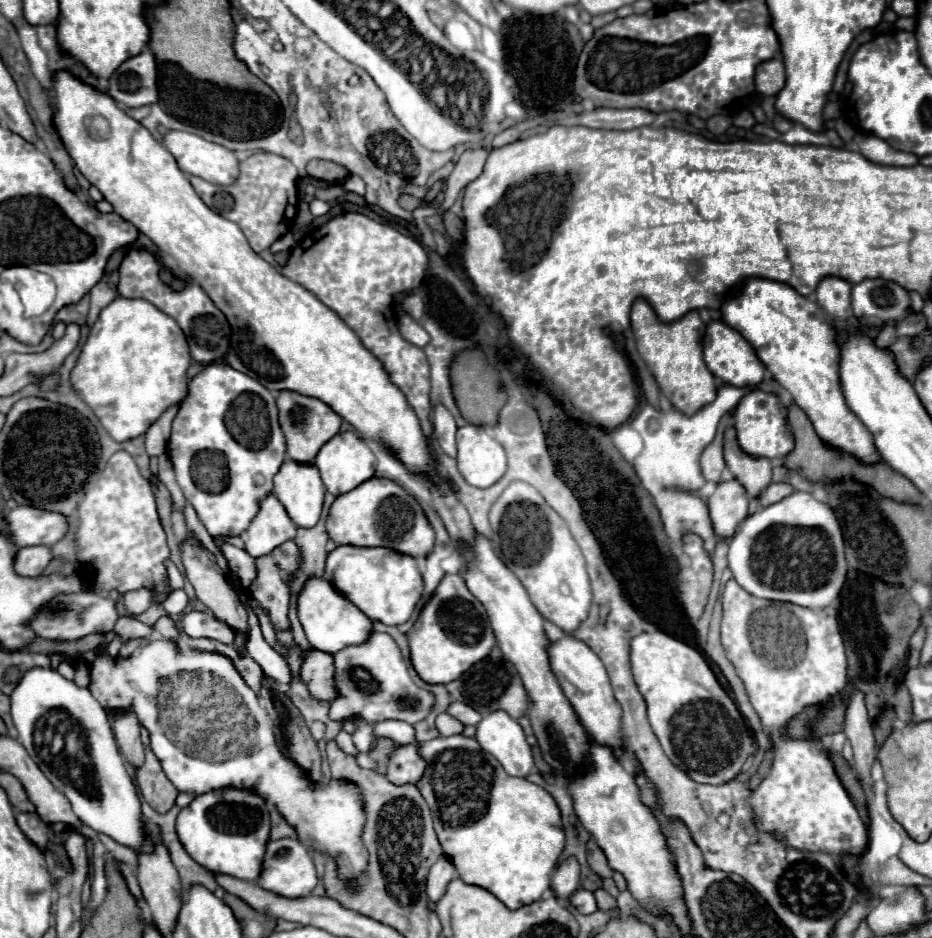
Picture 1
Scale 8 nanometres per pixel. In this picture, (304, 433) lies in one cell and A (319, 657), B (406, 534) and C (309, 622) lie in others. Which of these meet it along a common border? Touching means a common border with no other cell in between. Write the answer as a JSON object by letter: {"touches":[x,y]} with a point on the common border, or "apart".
{"A":"apart","B":"apart","C":"apart"}

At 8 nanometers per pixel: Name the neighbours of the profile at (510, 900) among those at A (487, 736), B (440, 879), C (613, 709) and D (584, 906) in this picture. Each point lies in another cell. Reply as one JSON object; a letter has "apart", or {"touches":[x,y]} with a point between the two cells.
{"A":{"touches":[497,760]},"B":{"touches":[451,862]},"C":"apart","D":"apart"}

